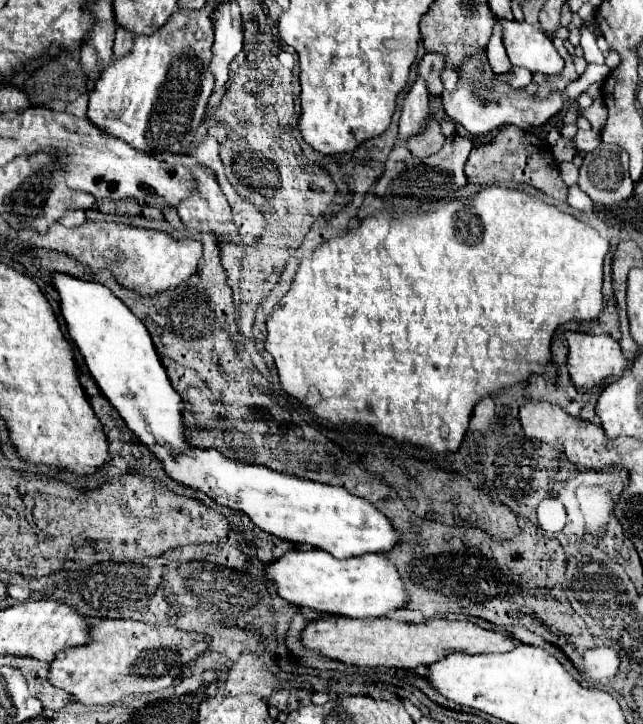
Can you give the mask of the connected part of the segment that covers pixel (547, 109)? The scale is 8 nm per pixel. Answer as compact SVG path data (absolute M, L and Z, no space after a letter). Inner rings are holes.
M486 49L474 53L470 59L466 59L458 69L458 89L456 91L442 91L442 103L450 119L464 125L472 135L484 135L490 133L502 125L516 125L522 129L540 127L544 125L552 115L556 115L556 109L562 109L564 99L574 99L580 93L586 91L590 83L604 81L610 75L610 69L606 65L594 65L588 63L582 77L574 83L566 85L566 91L554 91L546 99L536 99L536 95L526 95L524 89L514 89L510 83L504 83L498 73L492 71Z

